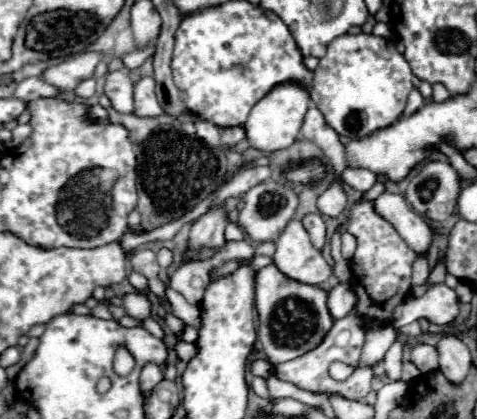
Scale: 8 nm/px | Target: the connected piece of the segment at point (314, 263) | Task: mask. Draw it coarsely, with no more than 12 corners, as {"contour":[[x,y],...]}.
{"contour":[[301,221],[285,227],[273,261],[285,277],[319,285],[333,273]]}

